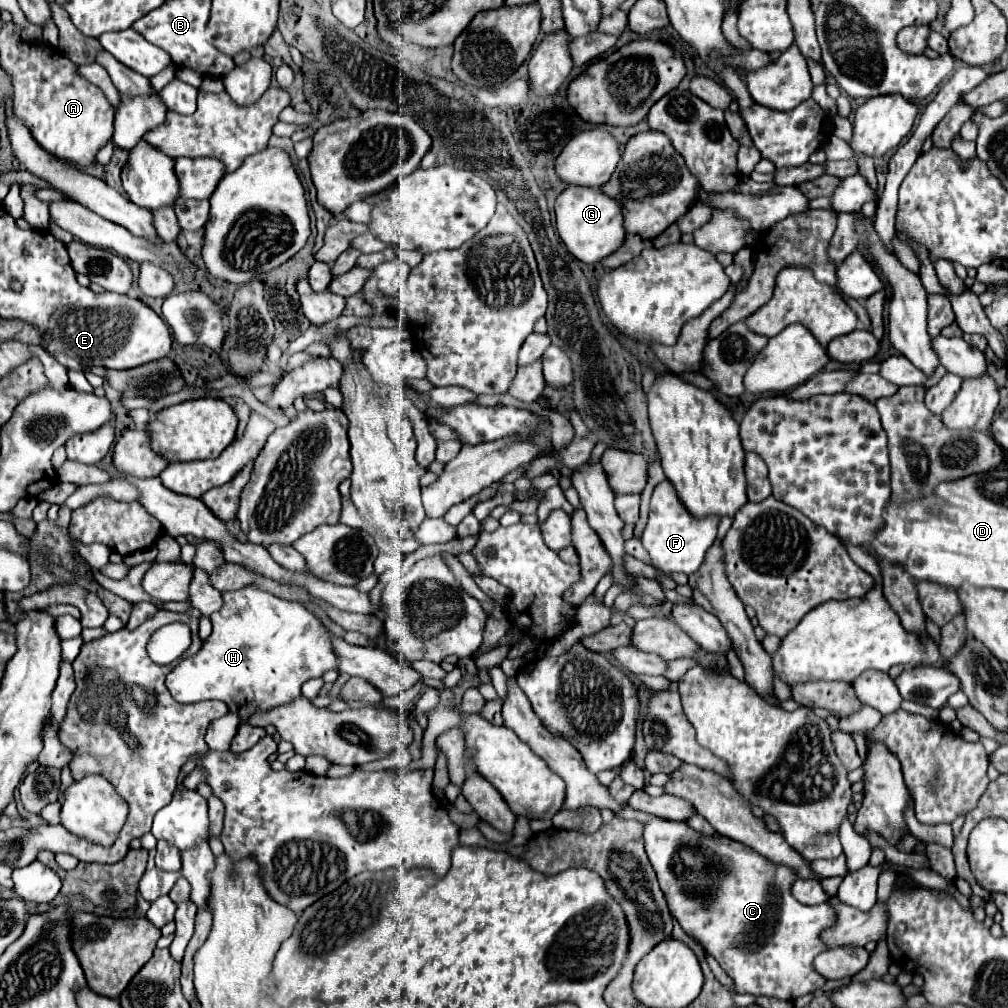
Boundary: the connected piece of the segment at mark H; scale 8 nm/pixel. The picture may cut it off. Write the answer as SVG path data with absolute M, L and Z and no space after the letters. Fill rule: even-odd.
M247 586L243 590L223 592L223 608L211 614L213 632L195 656L183 658L169 674L167 688L177 702L193 704L199 700L221 700L227 704L231 714L237 714L243 720L249 720L253 712L265 712L275 706L287 704L301 696L301 684L323 676L327 670L337 670L339 660L333 652L333 644L327 628L299 602L281 600L269 592L259 590L257 586Z

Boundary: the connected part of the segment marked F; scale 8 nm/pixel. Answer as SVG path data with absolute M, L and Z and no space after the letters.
M663 480L653 490L651 512L649 512L649 520L641 536L641 542L649 552L655 568L665 572L693 574L703 564L707 548L717 538L717 526L719 526L719 516L705 516L701 520L691 516L691 512L677 498L673 484L669 480Z

